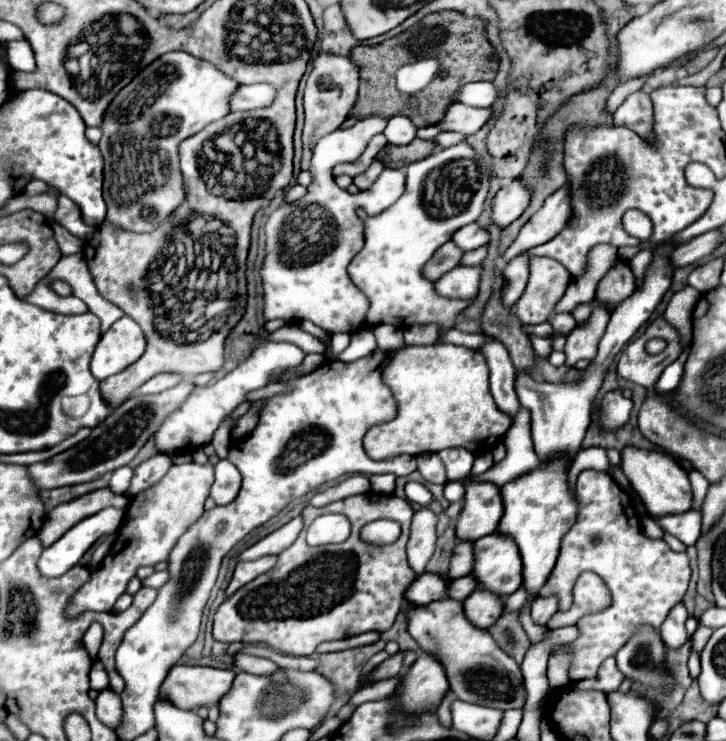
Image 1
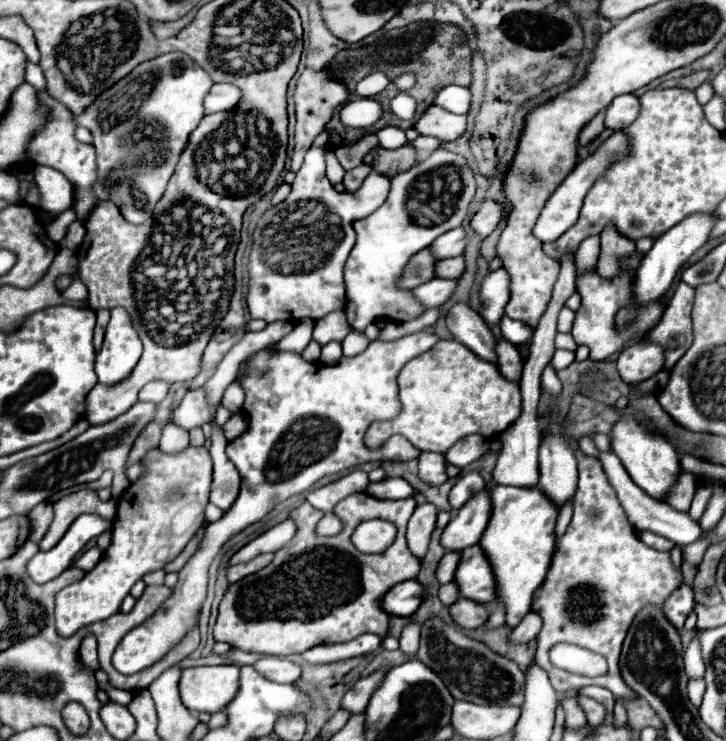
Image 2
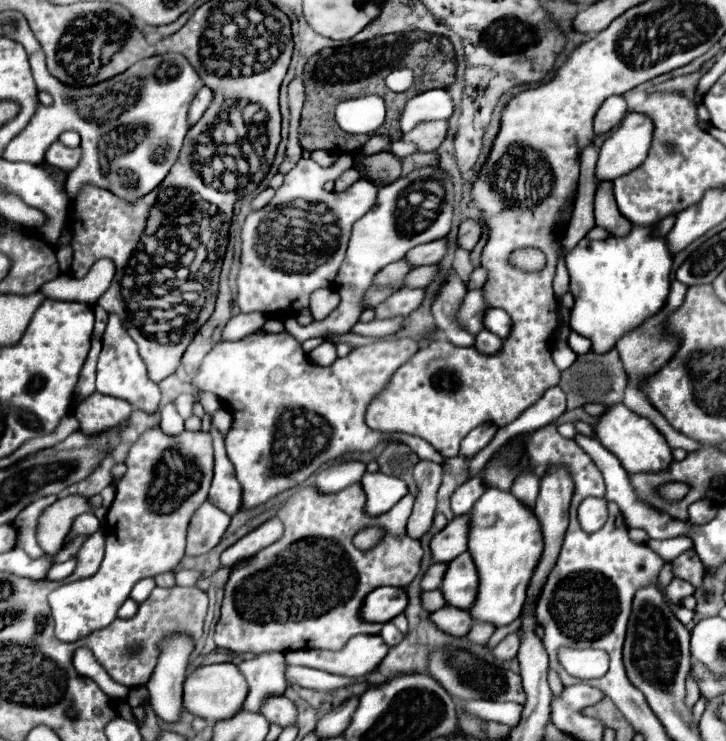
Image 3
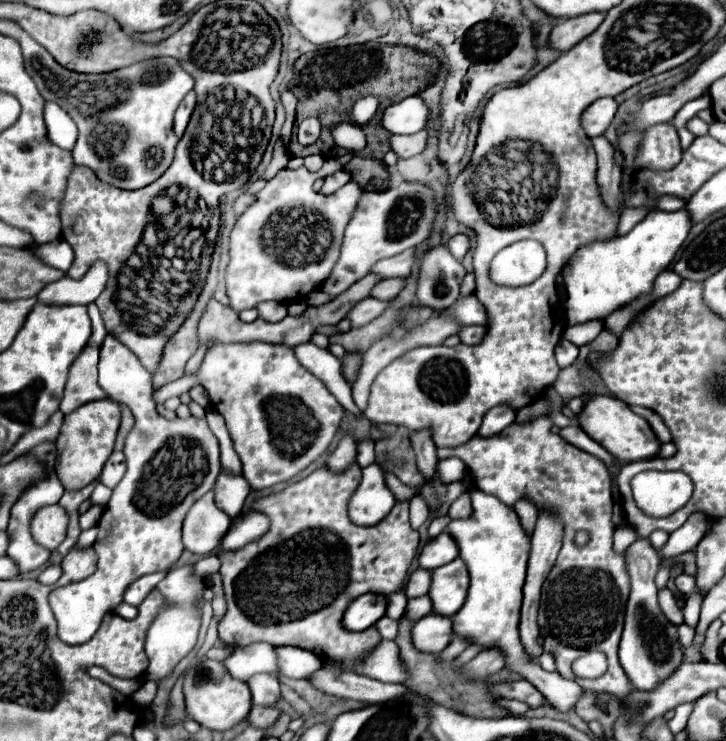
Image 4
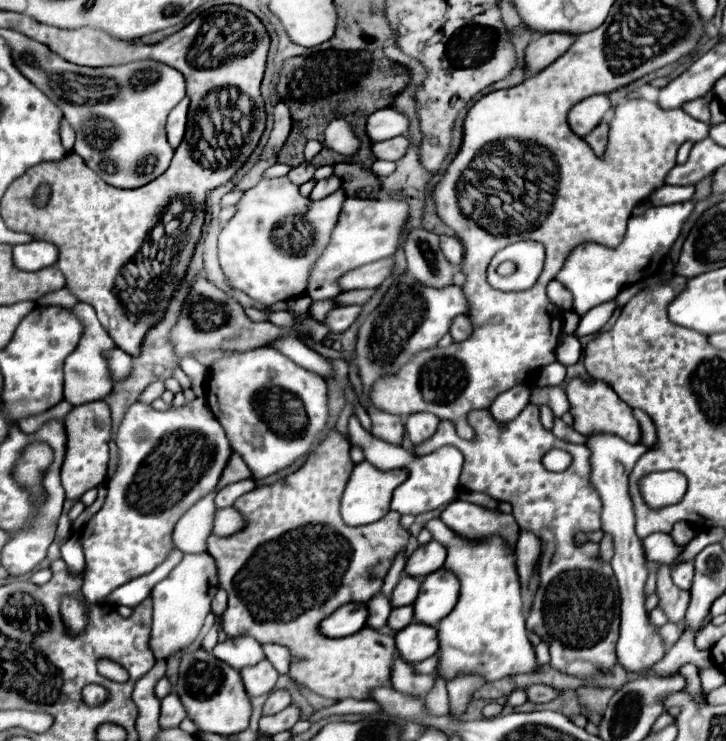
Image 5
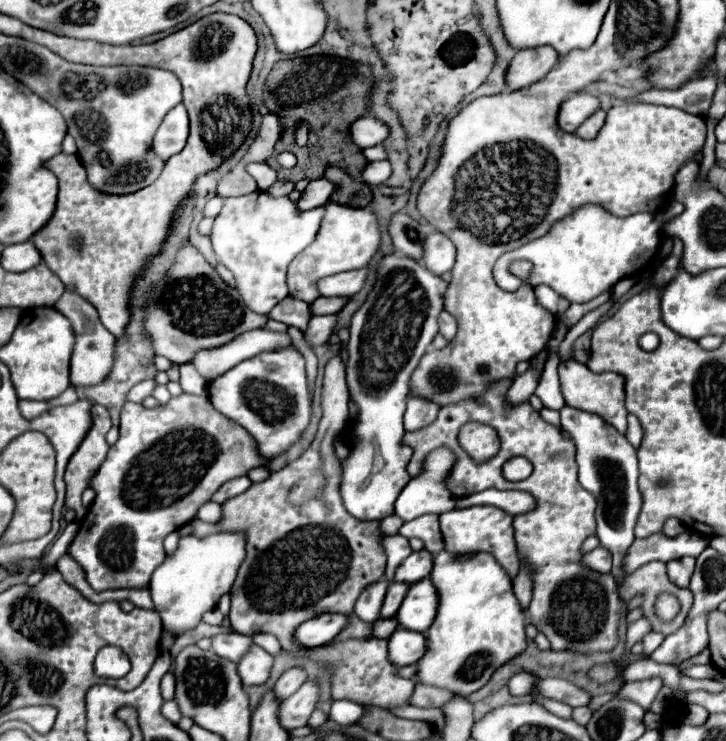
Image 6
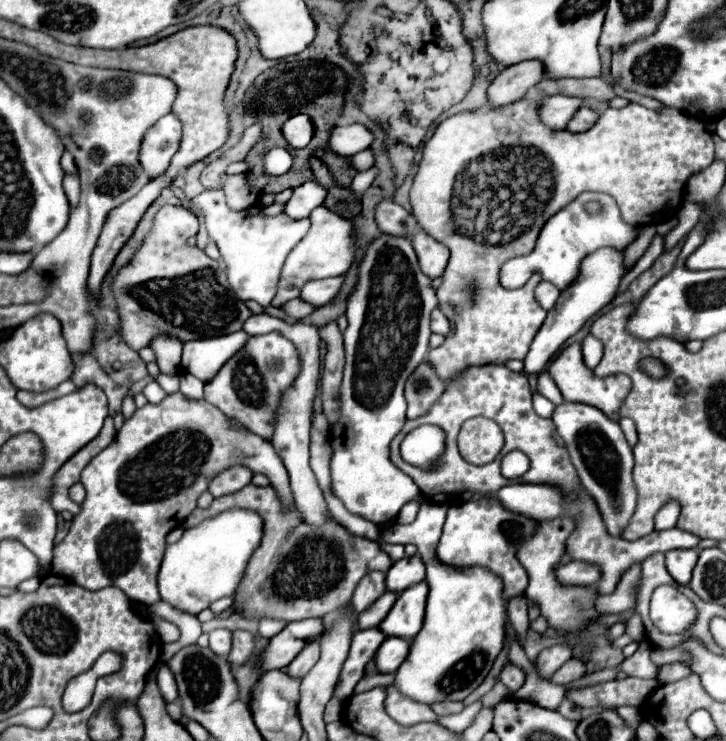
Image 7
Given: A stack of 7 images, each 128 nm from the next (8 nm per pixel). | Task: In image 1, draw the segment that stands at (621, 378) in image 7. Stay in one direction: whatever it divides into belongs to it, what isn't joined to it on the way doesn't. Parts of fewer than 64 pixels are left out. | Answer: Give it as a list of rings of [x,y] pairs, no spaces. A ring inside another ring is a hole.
[[[624,448],[622,450],[622,470],[630,480],[632,488],[640,494],[642,502],[646,502],[646,510],[654,520],[660,520],[668,514],[682,514],[692,508],[692,488],[688,480],[688,472],[670,456],[656,450],[640,450],[640,448]]]

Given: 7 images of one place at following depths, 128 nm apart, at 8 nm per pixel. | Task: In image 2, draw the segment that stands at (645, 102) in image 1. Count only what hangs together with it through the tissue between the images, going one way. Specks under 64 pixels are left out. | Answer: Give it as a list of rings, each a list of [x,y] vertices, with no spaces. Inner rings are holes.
[[[634,94],[616,96],[606,112],[606,128],[622,130],[622,128],[630,126],[632,120],[636,120],[638,112],[640,112],[638,96],[634,96]]]

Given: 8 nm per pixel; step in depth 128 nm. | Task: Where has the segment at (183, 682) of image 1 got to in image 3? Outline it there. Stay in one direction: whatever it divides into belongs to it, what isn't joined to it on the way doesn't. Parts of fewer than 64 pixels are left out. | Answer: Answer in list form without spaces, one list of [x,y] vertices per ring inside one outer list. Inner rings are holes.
[[[212,664],[212,666],[200,666],[194,672],[186,676],[184,682],[184,708],[192,712],[194,716],[202,716],[210,722],[232,718],[236,712],[240,712],[240,706],[244,704],[244,698],[248,694],[248,684],[238,670],[236,664]]]

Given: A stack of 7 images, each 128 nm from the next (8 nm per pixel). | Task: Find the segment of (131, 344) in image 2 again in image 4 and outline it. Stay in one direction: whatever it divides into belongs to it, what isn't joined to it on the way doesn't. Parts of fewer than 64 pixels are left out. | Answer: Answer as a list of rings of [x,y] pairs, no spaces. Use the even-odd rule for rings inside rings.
[[[106,334],[102,350],[100,350],[100,364],[98,364],[98,384],[100,388],[112,398],[114,402],[126,404],[134,418],[136,424],[130,430],[124,446],[124,456],[126,456],[126,474],[120,480],[120,484],[114,488],[110,502],[104,508],[104,514],[98,522],[100,534],[94,542],[94,548],[98,552],[98,568],[92,576],[88,576],[82,582],[68,584],[62,588],[56,588],[50,592],[50,608],[58,620],[58,638],[68,644],[84,644],[88,642],[94,632],[98,630],[102,618],[112,612],[124,596],[124,590],[138,580],[144,574],[152,572],[162,572],[170,570],[174,562],[180,558],[184,552],[182,544],[182,522],[190,506],[202,498],[206,492],[212,490],[216,476],[220,474],[220,450],[218,450],[218,440],[208,428],[206,420],[190,418],[190,420],[166,420],[156,412],[154,402],[152,376],[150,372],[140,364],[138,356],[130,352],[120,340],[116,340],[112,334]]]

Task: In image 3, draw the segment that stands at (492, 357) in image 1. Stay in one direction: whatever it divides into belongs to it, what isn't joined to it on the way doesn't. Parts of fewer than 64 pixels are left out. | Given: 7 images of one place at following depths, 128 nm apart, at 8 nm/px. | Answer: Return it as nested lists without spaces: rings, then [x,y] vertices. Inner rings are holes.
[[[456,272],[448,276],[446,286],[438,294],[438,298],[432,304],[432,314],[436,320],[436,326],[442,330],[446,340],[450,340],[456,346],[474,346],[474,334],[468,334],[466,328],[456,320],[456,312],[466,296],[466,286],[458,278]]]

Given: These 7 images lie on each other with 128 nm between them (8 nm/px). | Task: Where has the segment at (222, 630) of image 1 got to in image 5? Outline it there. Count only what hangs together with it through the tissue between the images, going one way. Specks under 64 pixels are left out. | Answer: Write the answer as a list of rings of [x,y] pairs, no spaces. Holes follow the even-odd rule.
[[[332,430],[298,472],[270,486],[256,486],[252,492],[236,500],[234,508],[240,508],[248,522],[242,532],[230,538],[210,536],[208,540],[208,552],[218,566],[220,586],[228,592],[228,608],[222,614],[224,632],[230,638],[252,636],[260,644],[270,642],[290,648],[296,658],[290,668],[292,680],[332,700],[364,700],[368,698],[370,690],[378,686],[390,686],[390,668],[394,654],[398,654],[394,636],[382,636],[378,630],[360,630],[354,636],[328,638],[320,632],[320,622],[342,604],[368,602],[372,596],[376,596],[394,558],[408,546],[410,538],[410,532],[400,524],[398,512],[390,512],[390,520],[378,520],[378,526],[352,528],[342,522],[340,498],[354,468],[348,452],[350,442]]]

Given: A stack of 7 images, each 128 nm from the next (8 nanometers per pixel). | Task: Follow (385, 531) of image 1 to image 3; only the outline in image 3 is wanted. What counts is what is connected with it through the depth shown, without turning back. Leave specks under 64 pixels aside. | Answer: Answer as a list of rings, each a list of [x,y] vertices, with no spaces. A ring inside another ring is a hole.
[[[368,526],[368,528],[362,528],[352,540],[354,540],[354,546],[360,548],[360,550],[370,550],[374,548],[376,544],[380,544],[380,538],[384,538],[386,532],[384,528],[378,528],[378,526]]]

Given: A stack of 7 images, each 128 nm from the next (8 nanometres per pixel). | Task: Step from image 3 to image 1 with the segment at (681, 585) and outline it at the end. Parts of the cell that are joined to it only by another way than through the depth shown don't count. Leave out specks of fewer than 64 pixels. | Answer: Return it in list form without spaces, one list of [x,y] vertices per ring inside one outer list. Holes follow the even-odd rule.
[[[682,604],[672,608],[668,618],[660,626],[660,636],[662,636],[666,648],[676,650],[676,648],[680,648],[680,646],[684,646],[688,642],[688,634],[686,634],[686,628],[684,628],[686,618],[688,618],[688,612],[686,612],[686,608]]]

